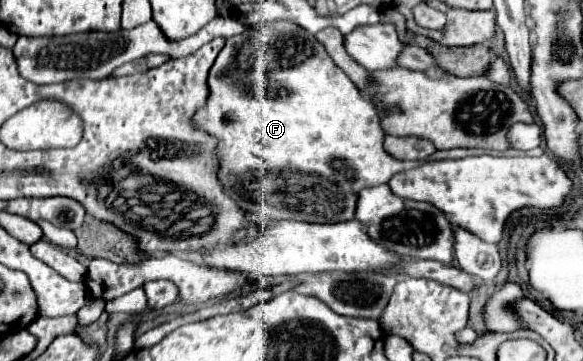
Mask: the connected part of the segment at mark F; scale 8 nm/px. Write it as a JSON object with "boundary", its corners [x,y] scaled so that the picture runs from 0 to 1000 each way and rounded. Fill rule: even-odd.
{"boundary":[[[472,58],[461,75],[448,69],[448,114],[444,75],[427,75],[407,102],[389,102],[372,175],[362,186],[358,247],[358,280],[338,307],[334,341],[379,385],[376,496],[403,562],[424,590],[424,562],[434,557],[468,612],[602,612],[619,524],[657,512],[681,474],[715,463],[708,446],[681,446],[657,413],[660,363],[654,357],[647,296],[575,180],[554,119],[499,58]],[[496,474],[516,479],[523,507],[499,507],[499,485],[489,485]]]}

